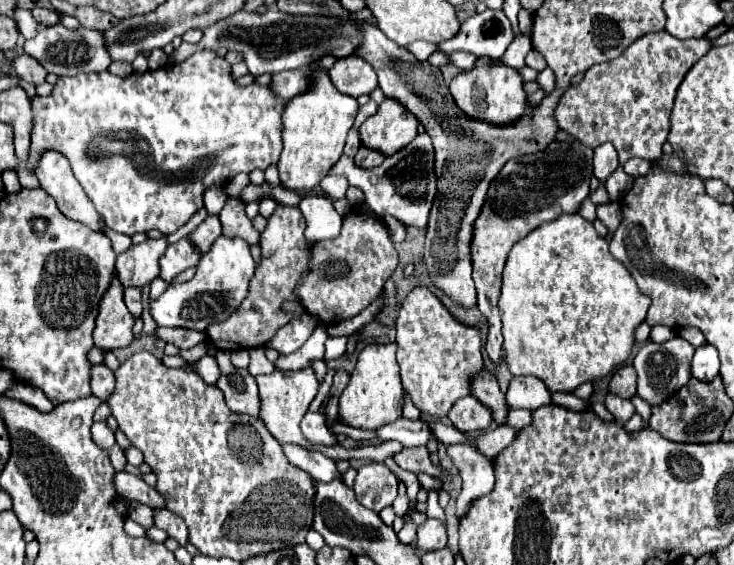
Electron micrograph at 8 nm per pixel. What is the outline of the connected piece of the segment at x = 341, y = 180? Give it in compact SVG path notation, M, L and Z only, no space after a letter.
M327 176L321 181L320 188L330 197L344 199L346 198L346 192L349 186L344 177Z

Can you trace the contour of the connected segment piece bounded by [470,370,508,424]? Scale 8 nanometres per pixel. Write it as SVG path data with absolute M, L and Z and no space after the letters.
M480 370L480 374L472 376L470 392L472 392L474 398L478 398L484 406L488 406L492 410L492 416L494 416L496 424L504 422L504 416L508 414L508 406L504 402L504 394L500 392L498 382L496 382L492 372Z

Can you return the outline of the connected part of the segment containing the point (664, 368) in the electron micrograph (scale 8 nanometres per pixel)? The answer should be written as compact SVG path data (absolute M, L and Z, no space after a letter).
M674 336L672 340L662 342L662 344L648 340L634 358L634 368L638 372L638 394L650 406L672 396L672 392L676 392L676 388L682 388L690 378L692 354L694 354L694 346L680 336Z

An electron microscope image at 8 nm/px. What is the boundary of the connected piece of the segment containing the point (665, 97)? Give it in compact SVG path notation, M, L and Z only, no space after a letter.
M666 30L650 32L634 40L618 58L608 60L604 64L594 64L580 84L574 84L556 106L556 122L568 134L572 134L582 144L596 148L602 142L612 142L618 150L620 164L630 158L644 158L644 160L658 160L662 156L662 144L666 142L670 130L670 110L674 104L676 90L684 78L684 74L712 48L710 40L706 38L690 38L680 40Z

